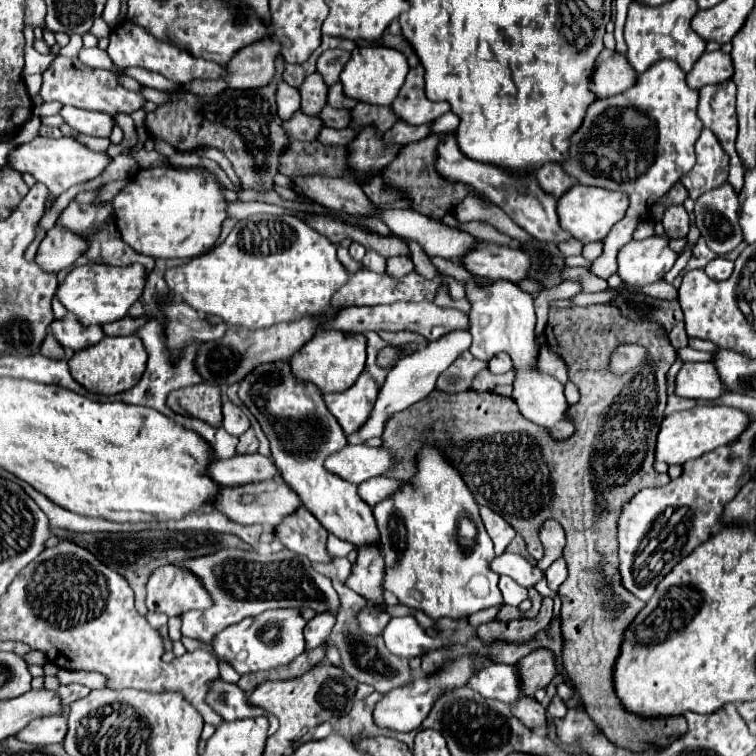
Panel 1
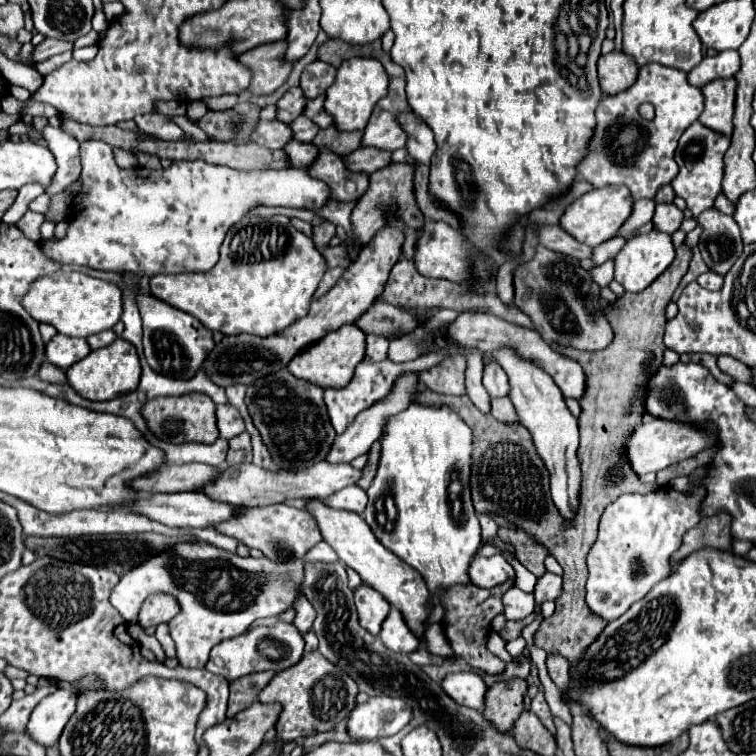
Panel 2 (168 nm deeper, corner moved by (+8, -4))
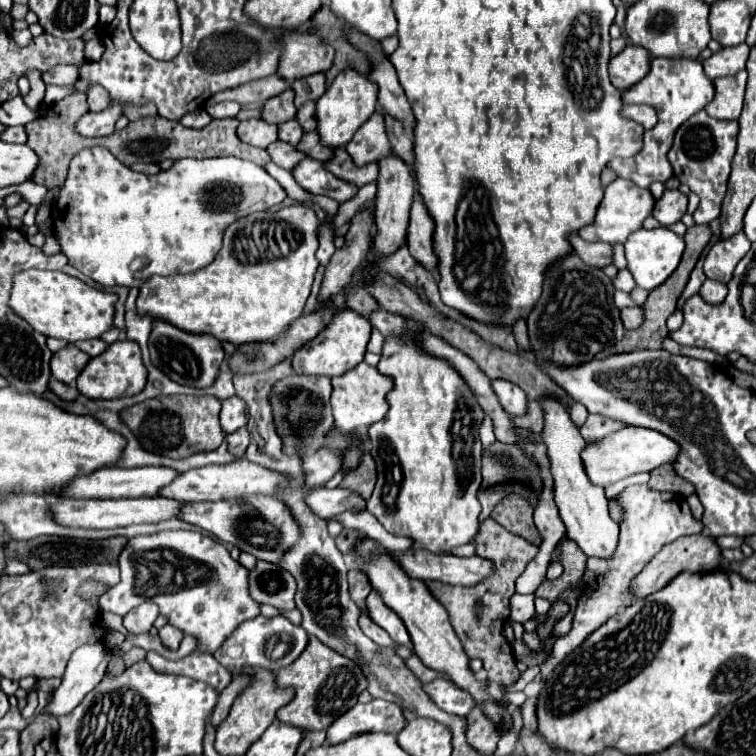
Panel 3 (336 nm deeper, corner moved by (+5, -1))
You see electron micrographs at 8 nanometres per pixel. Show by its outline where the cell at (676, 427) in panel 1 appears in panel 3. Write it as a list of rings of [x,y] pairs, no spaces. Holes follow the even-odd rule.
[[[626,426],[594,444],[588,444],[582,452],[582,462],[586,468],[588,478],[596,486],[610,486],[626,476],[638,474],[638,472],[652,472],[654,468],[662,464],[670,464],[680,454],[680,444],[668,438],[666,434],[660,434],[658,430],[640,428],[640,426]]]

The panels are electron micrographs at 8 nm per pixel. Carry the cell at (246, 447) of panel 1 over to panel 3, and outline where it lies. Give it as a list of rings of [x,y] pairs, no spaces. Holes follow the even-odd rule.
[[[240,428],[234,434],[226,434],[226,442],[228,442],[228,452],[236,458],[244,458],[246,448],[250,444],[250,432],[246,428]]]

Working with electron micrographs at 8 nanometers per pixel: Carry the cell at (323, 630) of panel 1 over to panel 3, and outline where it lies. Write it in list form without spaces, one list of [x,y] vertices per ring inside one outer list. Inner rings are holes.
[[[258,560],[256,568],[252,570],[252,598],[256,598],[260,604],[272,604],[280,610],[290,612],[296,608],[294,596],[294,576],[278,564]]]

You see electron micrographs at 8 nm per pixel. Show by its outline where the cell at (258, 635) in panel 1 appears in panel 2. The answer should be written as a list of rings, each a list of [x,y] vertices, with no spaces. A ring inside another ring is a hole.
[[[277,621],[273,627],[255,627],[239,637],[221,641],[219,645],[211,649],[211,657],[205,669],[209,669],[215,675],[225,677],[227,681],[233,681],[233,679],[239,679],[243,675],[257,673],[257,671],[269,671],[269,669],[283,671],[295,665],[303,657],[303,647],[305,647],[305,641],[301,633],[297,633],[295,625]]]

